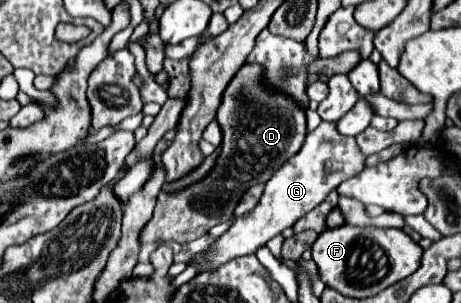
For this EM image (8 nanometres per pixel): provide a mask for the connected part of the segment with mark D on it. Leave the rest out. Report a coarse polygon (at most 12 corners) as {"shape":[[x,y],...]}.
{"shape":[[261,65],[229,81],[215,167],[159,193],[141,243],[187,243],[233,221],[299,151],[307,109]]}

